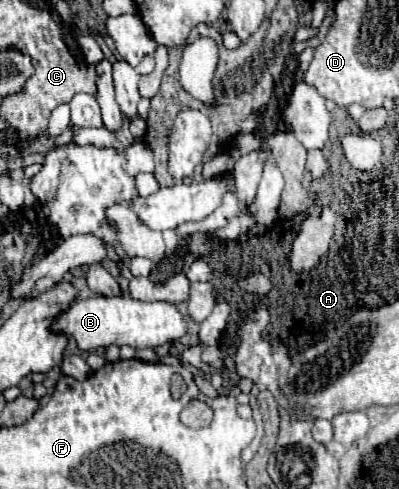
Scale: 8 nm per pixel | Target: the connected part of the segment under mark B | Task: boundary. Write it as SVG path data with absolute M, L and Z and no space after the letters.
M94 296L88 300L78 300L70 310L62 312L54 324L56 332L72 336L80 350L116 346L132 346L136 350L156 348L168 342L176 342L188 334L188 322L184 314L170 302L140 302L130 296Z

